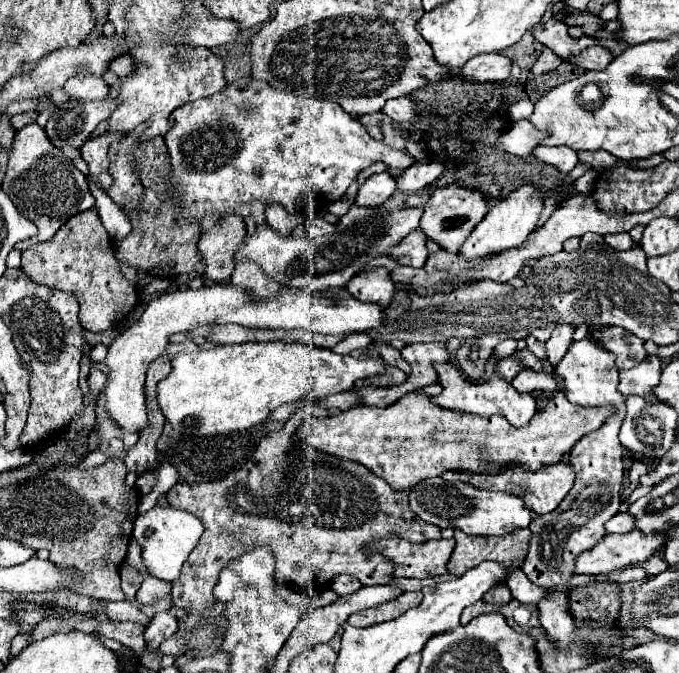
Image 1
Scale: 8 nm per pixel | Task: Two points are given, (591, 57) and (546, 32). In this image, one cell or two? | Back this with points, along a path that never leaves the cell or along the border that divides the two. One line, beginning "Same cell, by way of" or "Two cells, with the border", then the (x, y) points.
Two cells, with the border (565, 61), (566, 58), (572, 57), (574, 56), (574, 54), (580, 53), (580, 50), (590, 47), (591, 45), (597, 44)

